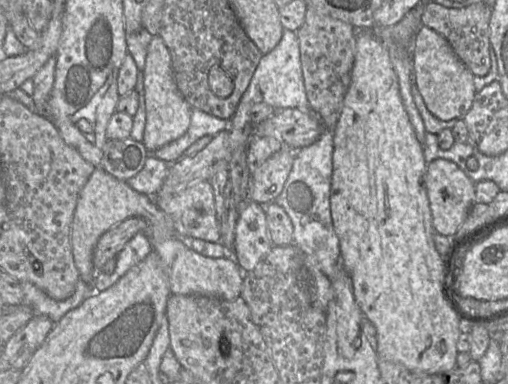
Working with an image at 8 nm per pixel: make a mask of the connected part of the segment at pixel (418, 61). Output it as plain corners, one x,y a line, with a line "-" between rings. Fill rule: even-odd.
421,26
412,47
413,82
425,106
437,119
463,119
471,109
476,90
474,75
456,56
447,40
433,29

